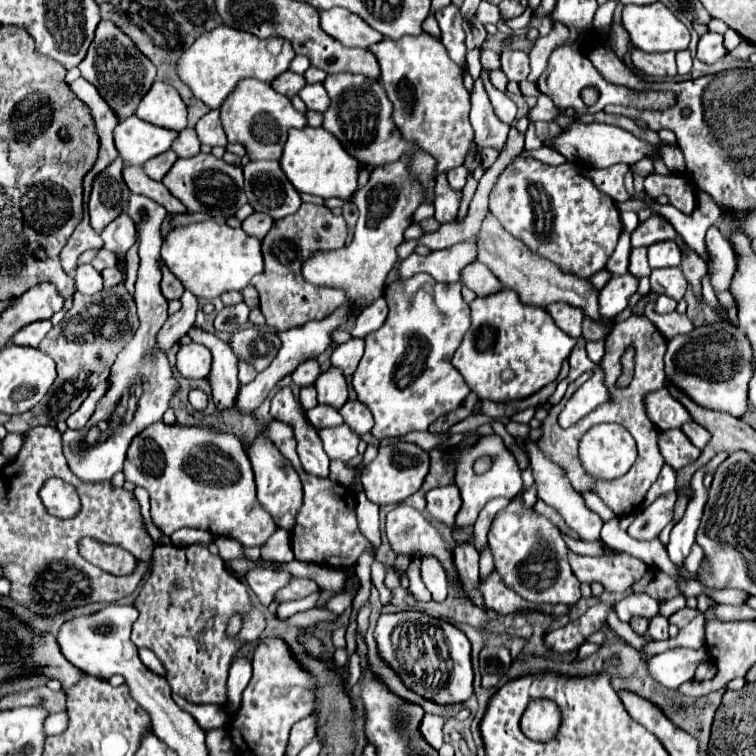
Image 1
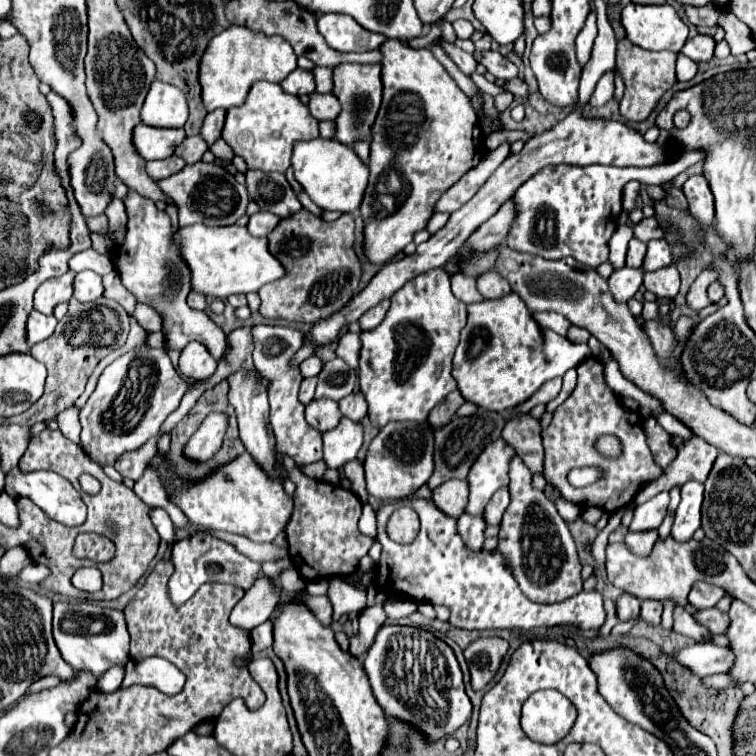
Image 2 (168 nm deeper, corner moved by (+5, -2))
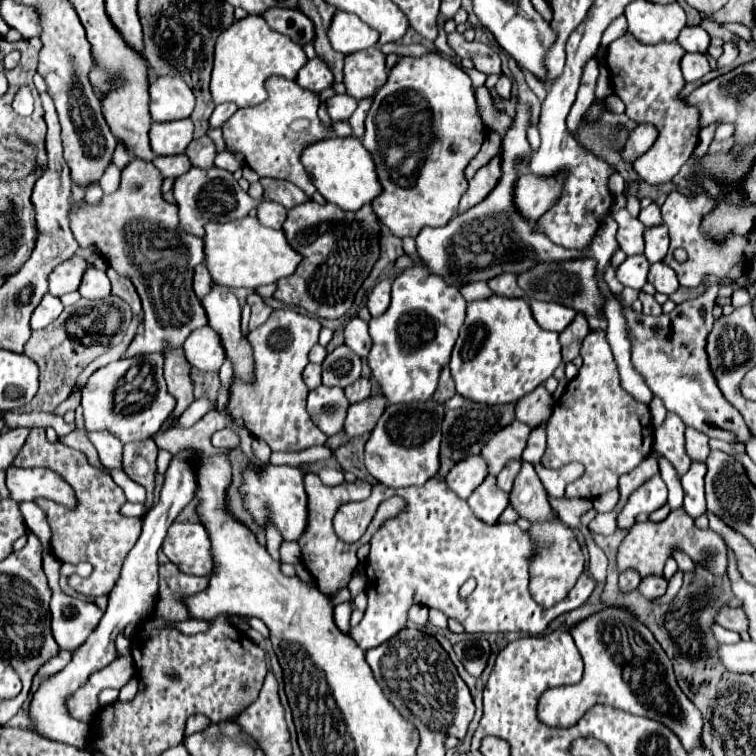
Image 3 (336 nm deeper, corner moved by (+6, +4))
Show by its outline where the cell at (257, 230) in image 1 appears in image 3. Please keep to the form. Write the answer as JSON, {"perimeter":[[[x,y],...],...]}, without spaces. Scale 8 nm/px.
{"perimeter":[[[260,202],[258,204],[258,220],[262,226],[268,228],[282,228],[286,220],[286,208],[276,202]]]}

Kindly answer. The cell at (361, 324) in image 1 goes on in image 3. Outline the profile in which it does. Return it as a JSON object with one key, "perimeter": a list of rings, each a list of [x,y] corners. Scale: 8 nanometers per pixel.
{"perimeter":[[[386,278],[382,282],[378,282],[374,286],[374,290],[370,292],[368,296],[368,312],[370,316],[380,316],[388,310],[388,304],[390,304],[390,286],[392,286],[392,278]]]}

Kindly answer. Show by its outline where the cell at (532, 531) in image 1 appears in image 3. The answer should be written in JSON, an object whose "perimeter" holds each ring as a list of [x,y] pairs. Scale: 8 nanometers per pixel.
{"perimeter":[[[522,462],[522,468],[514,480],[510,492],[510,506],[530,522],[530,528],[526,532],[532,538],[532,542],[536,542],[536,554],[532,554],[532,566],[530,566],[530,586],[528,586],[530,594],[538,604],[550,608],[568,596],[568,592],[574,588],[578,576],[584,570],[584,556],[580,550],[580,542],[576,534],[558,518],[558,514],[550,506],[548,494],[534,466],[528,462]]]}

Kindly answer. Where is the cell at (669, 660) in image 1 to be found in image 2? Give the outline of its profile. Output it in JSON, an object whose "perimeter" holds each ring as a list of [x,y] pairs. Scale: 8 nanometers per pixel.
{"perimeter":[[[693,644],[679,650],[675,656],[697,676],[729,674],[735,664],[735,654],[731,648],[721,648],[715,644]]]}

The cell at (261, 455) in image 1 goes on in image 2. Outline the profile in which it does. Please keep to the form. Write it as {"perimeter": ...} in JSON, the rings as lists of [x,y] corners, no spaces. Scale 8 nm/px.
{"perimeter":[[[237,370],[227,376],[229,382],[229,404],[235,408],[237,422],[239,422],[239,438],[245,444],[247,452],[255,458],[255,462],[269,472],[273,478],[281,480],[281,472],[275,470],[277,452],[275,452],[275,438],[273,430],[269,426],[269,402],[267,402],[267,390],[259,380],[257,370]]]}

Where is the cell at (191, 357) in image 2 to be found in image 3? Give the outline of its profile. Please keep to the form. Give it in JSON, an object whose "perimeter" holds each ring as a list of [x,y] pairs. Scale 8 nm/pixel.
{"perimeter":[[[210,326],[198,328],[186,338],[184,354],[186,360],[202,372],[218,372],[226,358],[220,338]]]}

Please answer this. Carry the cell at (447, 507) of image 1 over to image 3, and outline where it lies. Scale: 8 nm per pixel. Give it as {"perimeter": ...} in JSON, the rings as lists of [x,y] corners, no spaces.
{"perimeter":[[[472,456],[466,458],[464,462],[458,462],[444,480],[448,488],[454,494],[458,494],[458,498],[468,500],[468,496],[476,490],[476,486],[480,486],[480,482],[484,482],[484,478],[486,478],[486,462],[480,456]]]}

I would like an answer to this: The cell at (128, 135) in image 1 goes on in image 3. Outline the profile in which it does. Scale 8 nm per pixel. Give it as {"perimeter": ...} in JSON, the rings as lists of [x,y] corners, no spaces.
{"perimeter":[[[174,120],[174,122],[152,122],[150,126],[150,146],[158,156],[182,154],[192,140],[192,120]]]}

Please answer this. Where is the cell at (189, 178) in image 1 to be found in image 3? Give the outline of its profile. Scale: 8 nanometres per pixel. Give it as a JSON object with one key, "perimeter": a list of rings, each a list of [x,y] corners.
{"perimeter":[[[192,166],[192,170],[188,170],[188,174],[182,174],[180,178],[174,180],[172,192],[174,192],[174,200],[176,200],[178,210],[180,210],[178,212],[180,230],[184,230],[188,234],[194,234],[198,238],[202,238],[202,234],[204,234],[204,224],[206,222],[230,222],[230,220],[244,218],[260,202],[260,200],[252,200],[238,186],[232,172],[222,170],[222,168],[200,170],[200,168]]]}

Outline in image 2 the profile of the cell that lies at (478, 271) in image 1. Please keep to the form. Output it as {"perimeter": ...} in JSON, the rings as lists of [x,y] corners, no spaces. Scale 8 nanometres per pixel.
{"perimeter":[[[495,270],[477,276],[477,288],[483,294],[483,298],[501,298],[511,292],[509,282],[503,276],[499,276]]]}

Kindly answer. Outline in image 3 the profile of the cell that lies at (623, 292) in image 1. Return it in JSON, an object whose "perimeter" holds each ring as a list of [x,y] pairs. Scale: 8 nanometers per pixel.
{"perimeter":[[[640,254],[640,256],[628,256],[618,268],[616,268],[616,278],[618,282],[622,282],[628,288],[636,288],[642,290],[642,286],[646,284],[646,274],[648,274],[648,260]]]}

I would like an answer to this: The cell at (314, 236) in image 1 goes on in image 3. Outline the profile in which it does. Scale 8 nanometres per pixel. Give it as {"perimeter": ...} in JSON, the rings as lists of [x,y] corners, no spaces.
{"perimeter":[[[312,200],[288,210],[282,226],[288,244],[302,254],[296,272],[276,282],[274,298],[286,306],[300,306],[318,318],[344,316],[354,300],[356,290],[368,278],[378,260],[378,218],[366,204],[356,212],[346,212],[334,204],[316,204]]]}

